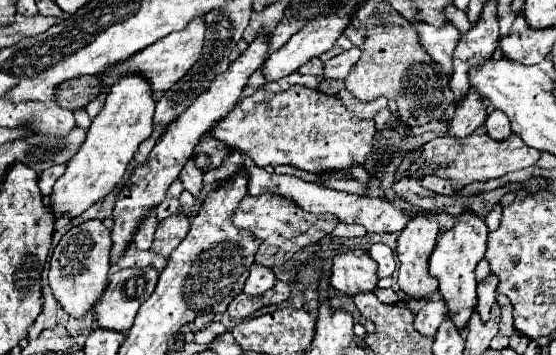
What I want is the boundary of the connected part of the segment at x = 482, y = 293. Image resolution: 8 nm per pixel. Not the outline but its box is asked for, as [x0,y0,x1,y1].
[477,274,497,320]

